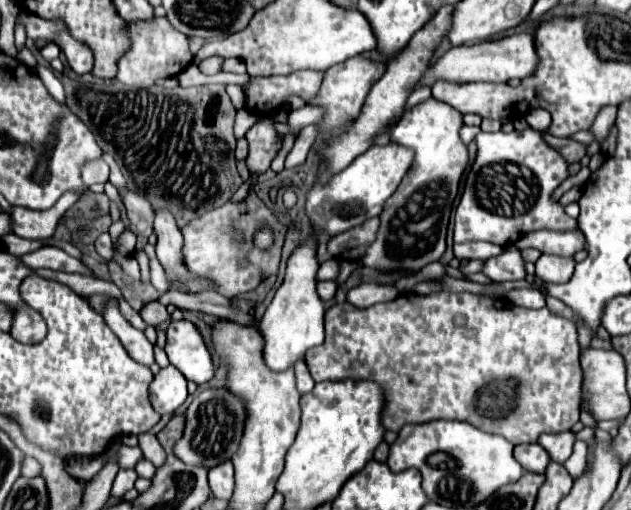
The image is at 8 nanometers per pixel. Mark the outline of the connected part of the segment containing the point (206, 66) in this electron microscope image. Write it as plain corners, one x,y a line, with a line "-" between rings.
206,58
198,64
198,68
202,74
216,74
220,72
220,64
222,64
222,58

